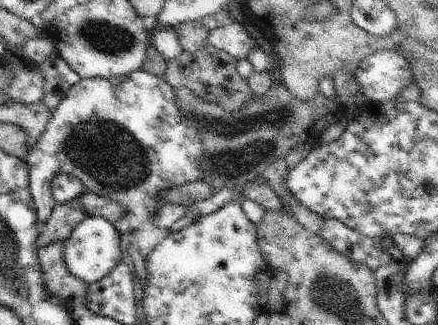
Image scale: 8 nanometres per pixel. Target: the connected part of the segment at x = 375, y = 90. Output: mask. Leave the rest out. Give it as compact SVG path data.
M397 49L365 57L355 71L360 92L372 102L392 100L414 81L411 65Z

